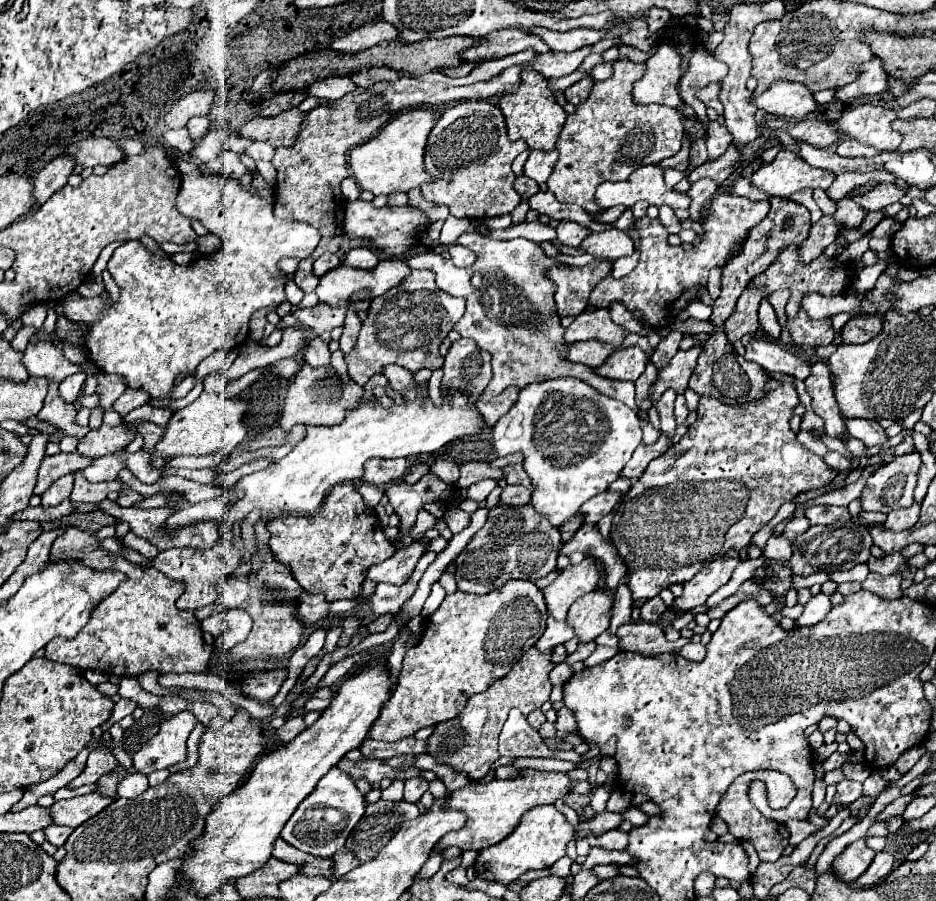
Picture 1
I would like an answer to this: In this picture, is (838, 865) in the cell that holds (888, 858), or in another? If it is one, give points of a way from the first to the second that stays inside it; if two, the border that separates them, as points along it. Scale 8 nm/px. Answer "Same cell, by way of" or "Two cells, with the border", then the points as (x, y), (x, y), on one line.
Two cells, with the border (854, 886), (856, 879), (861, 877), (866, 872), (866, 869), (870, 867), (870, 863), (874, 860), (877, 852)

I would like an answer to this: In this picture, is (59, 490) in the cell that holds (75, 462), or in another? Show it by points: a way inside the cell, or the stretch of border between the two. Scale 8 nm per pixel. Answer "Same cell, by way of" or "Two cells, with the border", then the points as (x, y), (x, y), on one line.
Two cells, with the border (42, 496), (48, 490), (48, 487), (50, 487), (50, 485), (54, 483), (54, 481), (61, 479), (62, 477), (64, 477), (64, 475), (77, 475)

